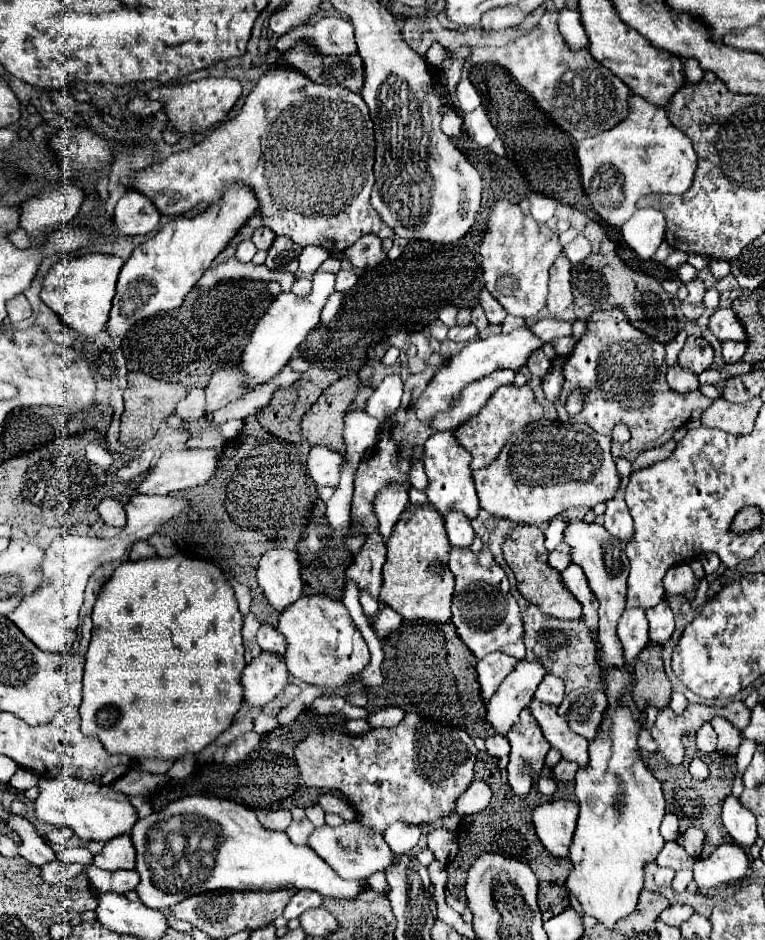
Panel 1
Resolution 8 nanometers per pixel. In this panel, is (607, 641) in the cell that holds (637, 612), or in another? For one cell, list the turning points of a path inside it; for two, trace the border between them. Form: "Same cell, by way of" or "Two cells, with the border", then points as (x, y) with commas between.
Two cells, with the border (626, 609), (622, 617), (620, 617), (617, 626), (617, 636), (618, 639), (620, 639), (620, 643), (622, 644), (623, 656), (626, 658), (628, 667)

